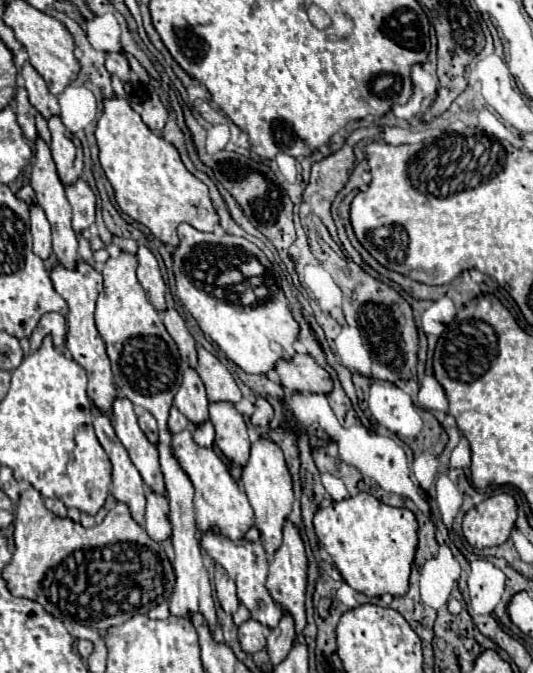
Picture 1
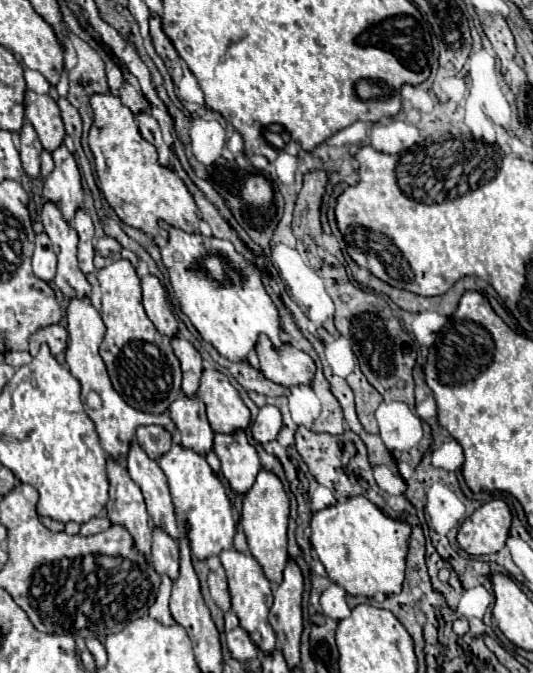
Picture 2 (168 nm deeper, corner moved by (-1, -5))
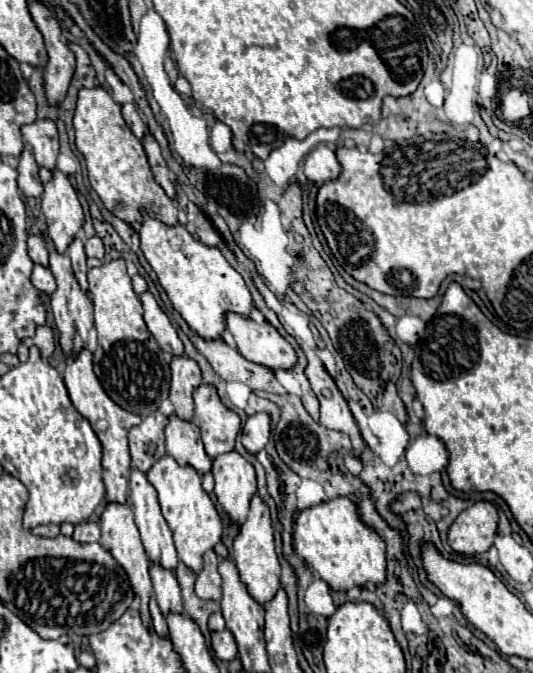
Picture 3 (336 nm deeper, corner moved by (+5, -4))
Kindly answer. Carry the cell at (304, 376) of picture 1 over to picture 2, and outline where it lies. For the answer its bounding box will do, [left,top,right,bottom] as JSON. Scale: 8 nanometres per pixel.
[254,335,316,387]

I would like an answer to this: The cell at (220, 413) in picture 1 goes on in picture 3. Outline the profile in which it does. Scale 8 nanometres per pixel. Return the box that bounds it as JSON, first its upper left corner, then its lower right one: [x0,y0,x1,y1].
[212,450,256,524]

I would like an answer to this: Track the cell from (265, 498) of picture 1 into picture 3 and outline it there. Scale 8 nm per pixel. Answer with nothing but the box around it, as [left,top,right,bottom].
[234,492,280,602]

